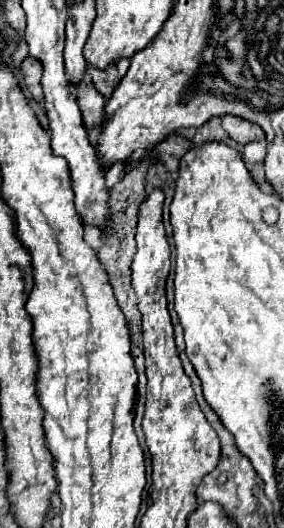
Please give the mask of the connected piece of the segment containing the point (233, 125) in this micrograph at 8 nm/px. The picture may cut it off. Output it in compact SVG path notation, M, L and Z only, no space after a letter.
M223 116L221 118L221 126L229 134L229 138L233 138L235 142L239 142L241 146L245 146L249 142L265 140L265 132L259 126L255 126L249 120L237 118L237 116Z

